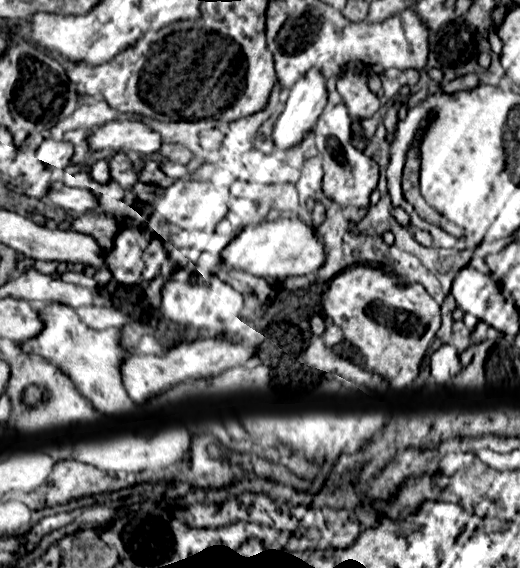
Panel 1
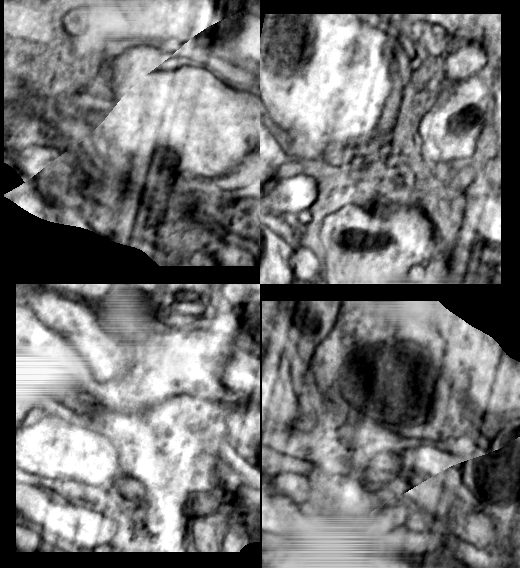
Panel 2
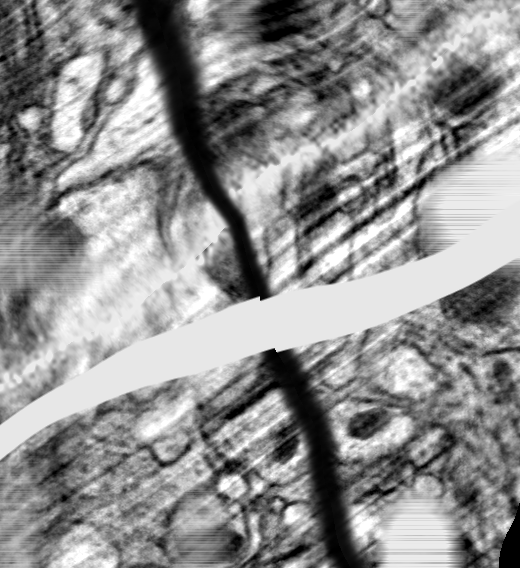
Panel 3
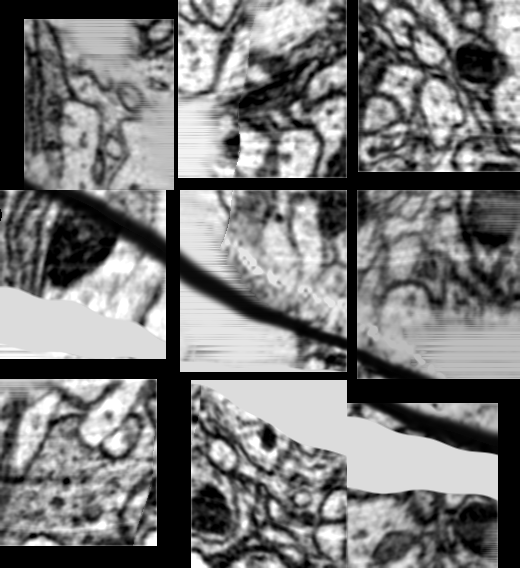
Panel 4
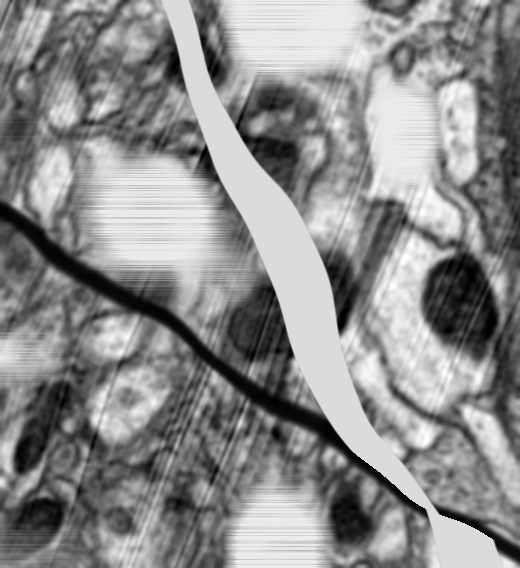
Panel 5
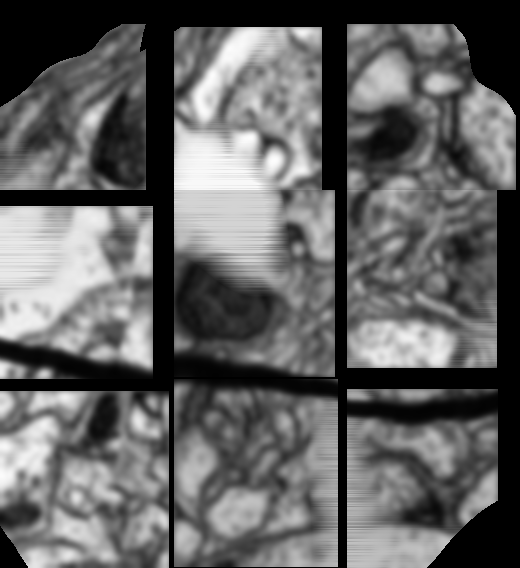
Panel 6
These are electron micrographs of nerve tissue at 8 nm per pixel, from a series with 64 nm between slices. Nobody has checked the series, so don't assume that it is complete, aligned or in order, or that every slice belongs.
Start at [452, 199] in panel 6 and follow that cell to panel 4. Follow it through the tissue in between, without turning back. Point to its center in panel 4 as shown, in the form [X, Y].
[294, 556]

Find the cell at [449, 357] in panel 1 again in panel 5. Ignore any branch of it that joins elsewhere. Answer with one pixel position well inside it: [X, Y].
[335, 457]

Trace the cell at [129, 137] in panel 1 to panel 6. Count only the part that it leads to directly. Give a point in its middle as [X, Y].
[238, 511]

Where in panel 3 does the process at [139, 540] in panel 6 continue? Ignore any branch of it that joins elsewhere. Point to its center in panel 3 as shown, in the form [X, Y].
[363, 78]

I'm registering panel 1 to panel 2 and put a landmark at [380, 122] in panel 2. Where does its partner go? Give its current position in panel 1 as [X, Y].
[417, 187]

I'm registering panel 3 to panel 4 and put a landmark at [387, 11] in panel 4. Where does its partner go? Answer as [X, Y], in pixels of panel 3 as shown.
[344, 67]

